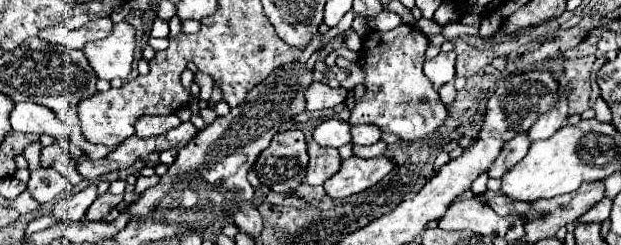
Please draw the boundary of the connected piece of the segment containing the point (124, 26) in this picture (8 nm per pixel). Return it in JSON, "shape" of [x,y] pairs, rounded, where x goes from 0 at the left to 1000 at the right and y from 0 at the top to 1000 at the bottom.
{"shape":[[[205,86],[185,94],[182,135],[172,159],[150,167],[134,208],[159,322],[198,331],[211,298],[217,224],[217,110]]]}

